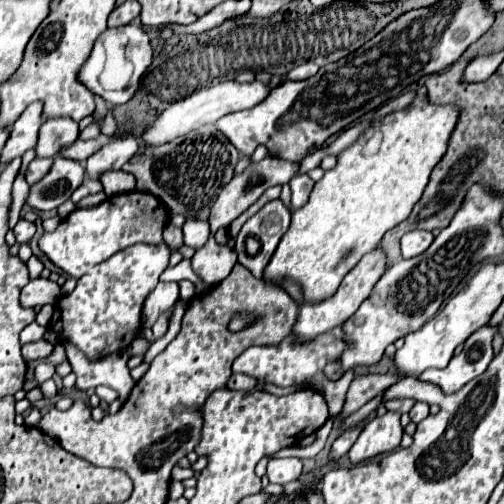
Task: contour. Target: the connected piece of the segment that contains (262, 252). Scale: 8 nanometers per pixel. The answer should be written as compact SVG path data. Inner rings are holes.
M280 199L268 201L264 209L260 209L242 225L238 237L234 239L234 251L238 253L238 261L248 267L254 277L262 277L262 271L276 251L288 225L290 211Z

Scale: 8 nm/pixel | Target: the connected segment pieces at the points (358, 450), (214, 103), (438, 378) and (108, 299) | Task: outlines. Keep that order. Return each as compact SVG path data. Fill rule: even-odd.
M388 411L384 417L374 417L362 429L358 441L352 445L348 457L352 465L358 465L366 459L372 459L380 453L388 453L400 447L402 441L402 425L400 413Z
M274 77L270 87L266 87L262 81L252 81L252 83L220 81L220 83L214 83L214 85L210 85L210 87L196 89L196 91L190 93L188 97L170 103L170 105L142 131L140 141L142 141L144 147L164 145L166 141L172 141L172 139L176 139L176 137L182 137L182 135L186 135L186 133L202 127L202 125L216 123L220 117L224 117L224 115L228 115L228 113L254 107L254 105L260 103L260 101L268 95L268 91L270 91L272 87L276 87L276 85L280 85L280 77Z
M484 325L476 333L472 333L464 341L464 349L460 355L454 355L448 367L444 369L428 369L424 375L420 375L422 381L430 381L442 387L444 393L454 393L462 385L466 385L470 379L486 371L490 365L494 353L492 353L492 339L498 333L498 325Z
M166 243L130 245L128 249L114 253L108 261L102 261L80 277L70 295L56 301L48 329L62 341L76 345L90 361L124 351L140 335L144 301L154 291L160 273L168 267L168 257L170 249Z

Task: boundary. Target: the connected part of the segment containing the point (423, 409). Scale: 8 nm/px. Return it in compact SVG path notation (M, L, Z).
M418 401L414 407L412 407L412 411L410 411L410 419L414 421L414 423L420 423L422 419L426 419L428 417L428 403L422 403L422 401Z

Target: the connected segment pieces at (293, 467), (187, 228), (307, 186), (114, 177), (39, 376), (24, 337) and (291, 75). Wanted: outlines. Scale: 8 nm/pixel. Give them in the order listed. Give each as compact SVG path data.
M284 457L284 459L270 459L268 463L268 479L270 483L290 483L296 481L302 473L302 461L298 457Z
M188 219L182 227L184 231L184 243L192 249L200 249L206 245L208 237L210 237L210 225L198 219Z
M296 175L290 181L290 189L292 189L292 207L302 207L308 201L308 195L314 187L314 181L308 175Z
M108 171L100 177L100 183L104 185L104 193L108 197L136 189L136 179L132 177L132 173L124 173L124 171Z
M42 363L42 365L38 365L38 367L34 369L34 381L36 381L38 385L42 385L44 381L48 381L52 375L54 375L54 367L52 367L52 365Z
M33 321L21 331L19 335L20 344L23 346L26 343L42 339L46 330L46 328L40 326L36 321Z
M305 61L304 63L290 70L287 75L287 79L290 79L292 81L308 79L314 76L318 70L319 67L313 61Z

